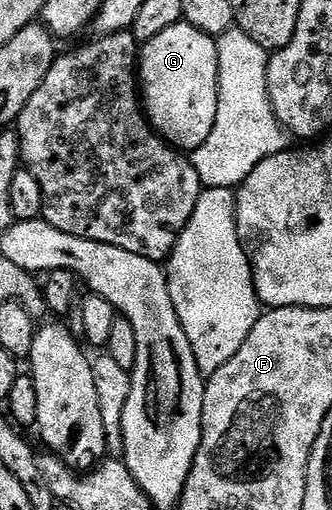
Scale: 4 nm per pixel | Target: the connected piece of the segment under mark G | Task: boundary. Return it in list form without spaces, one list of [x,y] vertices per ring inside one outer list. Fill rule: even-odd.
[[[184,21],[171,25],[171,29],[163,29],[159,37],[140,48],[139,95],[143,100],[143,110],[149,120],[149,126],[169,146],[182,153],[192,153],[207,141],[207,137],[211,137],[211,129],[215,129],[215,113],[219,109],[218,73],[219,53],[216,38]]]

